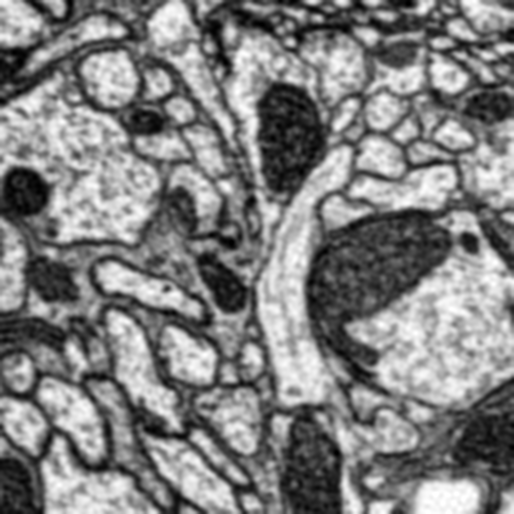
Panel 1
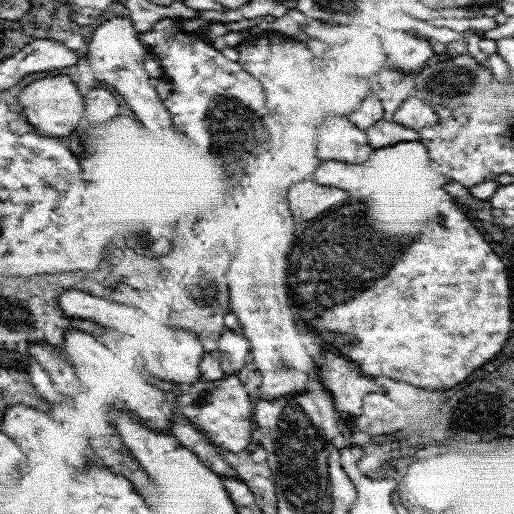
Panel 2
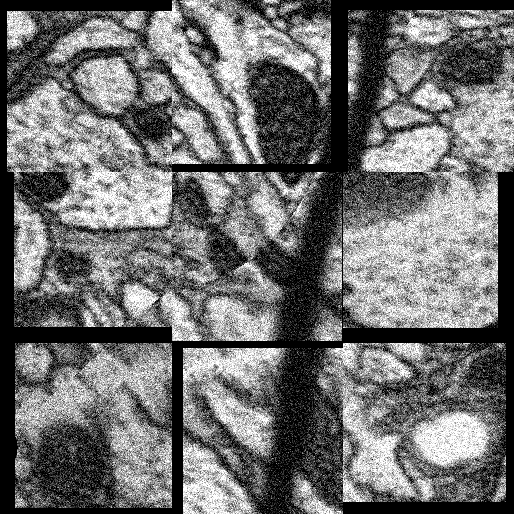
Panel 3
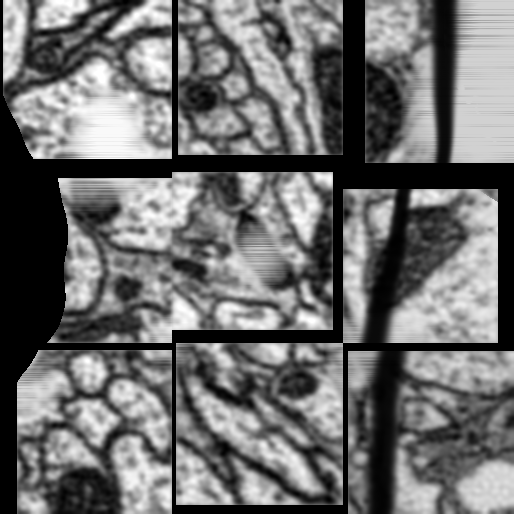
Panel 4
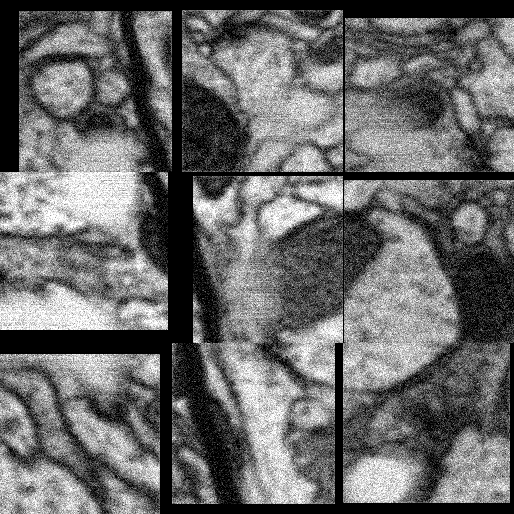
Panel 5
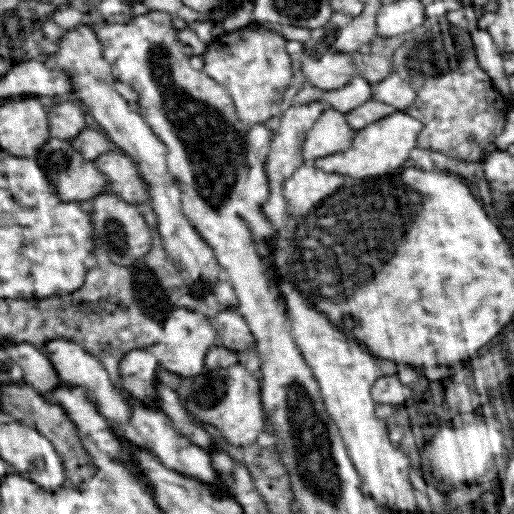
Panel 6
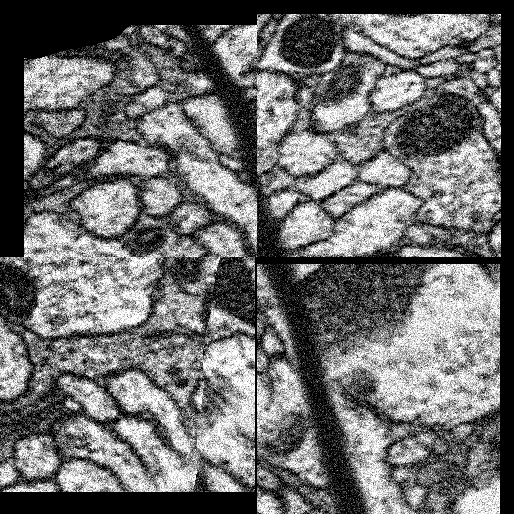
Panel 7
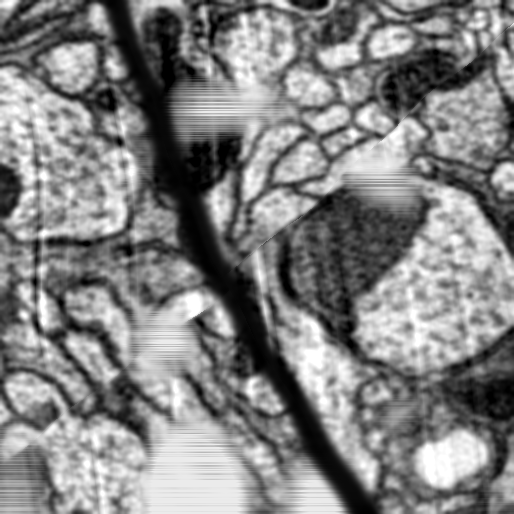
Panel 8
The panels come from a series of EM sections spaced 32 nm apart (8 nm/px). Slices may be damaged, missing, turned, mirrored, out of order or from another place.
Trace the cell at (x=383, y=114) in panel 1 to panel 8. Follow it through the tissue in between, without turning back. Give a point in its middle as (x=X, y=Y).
(x=306, y=83)

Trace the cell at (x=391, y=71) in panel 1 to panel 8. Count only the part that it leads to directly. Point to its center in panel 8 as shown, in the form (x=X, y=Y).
(x=342, y=42)

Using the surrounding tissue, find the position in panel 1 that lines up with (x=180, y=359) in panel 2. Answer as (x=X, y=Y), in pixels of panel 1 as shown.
(x=200, y=360)

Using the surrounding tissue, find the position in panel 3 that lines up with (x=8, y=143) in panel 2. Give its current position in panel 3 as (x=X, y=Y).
(x=64, y=122)

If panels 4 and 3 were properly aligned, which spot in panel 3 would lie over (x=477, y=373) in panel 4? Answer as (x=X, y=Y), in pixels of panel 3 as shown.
(x=441, y=323)

